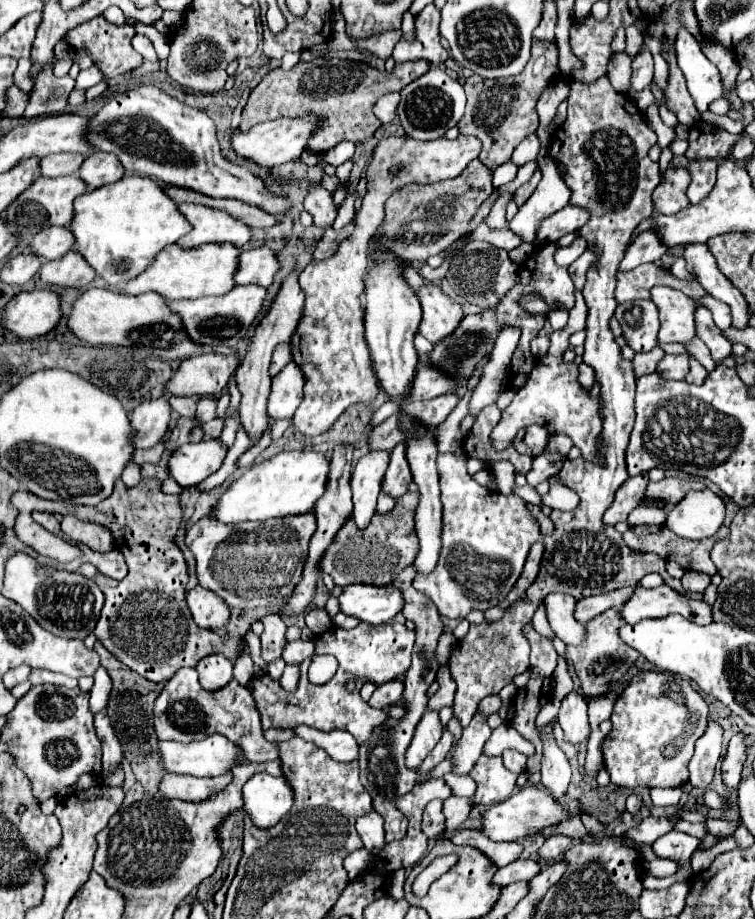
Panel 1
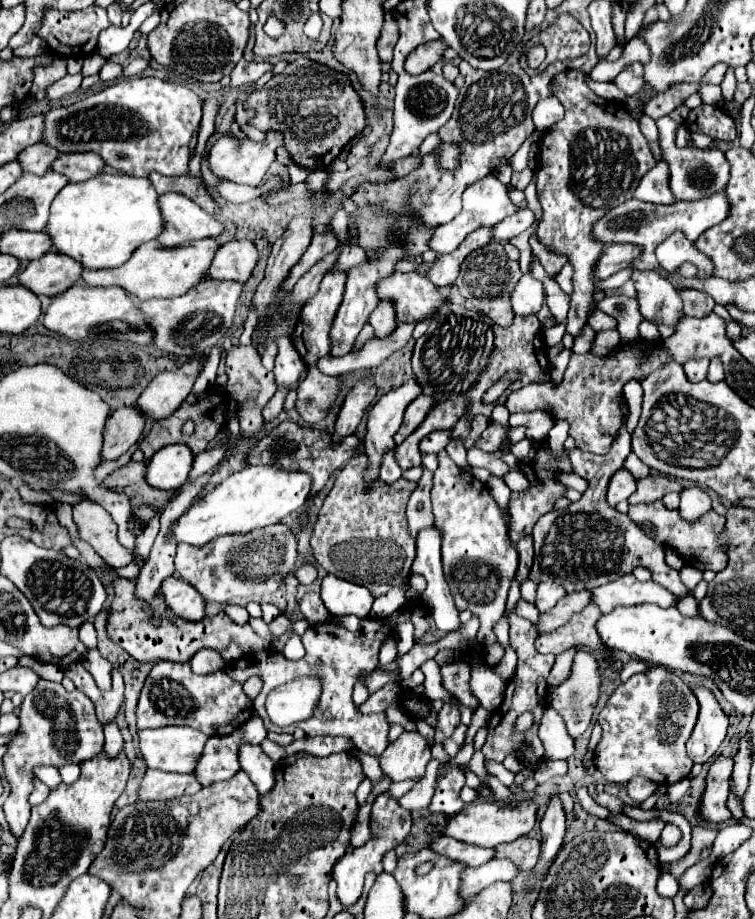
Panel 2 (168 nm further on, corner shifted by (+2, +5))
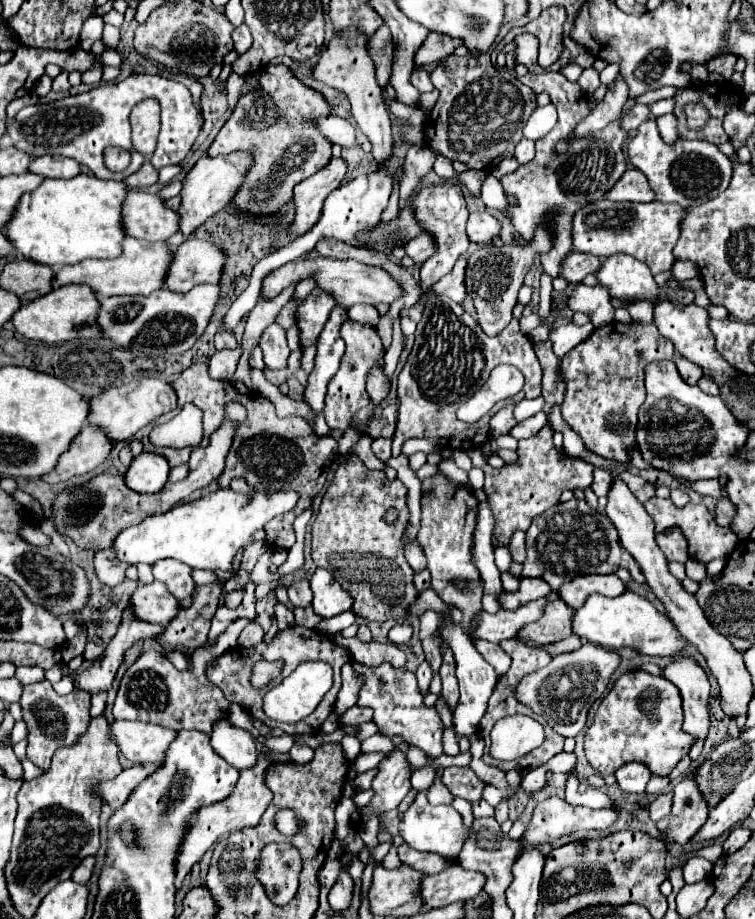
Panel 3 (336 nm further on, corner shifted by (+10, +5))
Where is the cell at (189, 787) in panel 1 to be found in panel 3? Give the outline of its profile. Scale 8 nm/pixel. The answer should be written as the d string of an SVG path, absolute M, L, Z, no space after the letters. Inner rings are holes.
M137 764L137 766L131 766L127 770L123 770L117 778L109 780L109 782L101 782L97 786L97 792L101 794L101 800L107 802L111 808L121 808L131 792L151 774L155 774L159 770L157 764Z

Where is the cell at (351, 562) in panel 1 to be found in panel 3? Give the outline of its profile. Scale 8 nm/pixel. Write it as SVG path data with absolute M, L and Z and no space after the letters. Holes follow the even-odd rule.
M349 454L347 460L339 462L313 522L311 550L315 564L329 570L353 596L353 610L365 620L407 618L405 606L419 596L413 586L413 570L401 546L403 528L409 520L405 496L407 488L403 482L389 480L383 470L371 470L357 456ZM389 508L397 510L393 524L385 520Z

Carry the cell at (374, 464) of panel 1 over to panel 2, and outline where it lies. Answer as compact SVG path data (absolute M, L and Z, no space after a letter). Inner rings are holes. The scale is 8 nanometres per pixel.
M409 380L401 388L393 388L369 412L367 436L365 436L365 454L369 458L369 468L365 470L365 480L371 482L379 476L379 464L383 454L393 448L393 434L399 430L403 412L415 396L421 394L421 388L415 380Z

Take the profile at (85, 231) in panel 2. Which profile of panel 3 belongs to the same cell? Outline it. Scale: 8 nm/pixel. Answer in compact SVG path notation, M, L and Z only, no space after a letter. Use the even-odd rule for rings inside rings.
M79 174L71 180L47 178L35 192L23 196L15 220L3 230L15 248L29 260L61 268L89 258L117 258L127 238L123 224L123 204L129 194L127 184Z

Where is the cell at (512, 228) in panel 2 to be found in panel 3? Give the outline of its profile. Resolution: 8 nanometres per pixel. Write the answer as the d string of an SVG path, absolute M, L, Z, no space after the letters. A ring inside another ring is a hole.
M487 210L471 212L467 220L467 236L475 244L491 244L495 236L501 234L501 224Z

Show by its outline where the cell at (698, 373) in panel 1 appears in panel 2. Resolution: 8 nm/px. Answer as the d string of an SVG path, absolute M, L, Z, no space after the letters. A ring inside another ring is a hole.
M703 358L703 360L691 360L691 362L685 362L683 368L685 368L685 374L687 374L687 378L691 382L701 382L707 376L709 360L707 358Z

